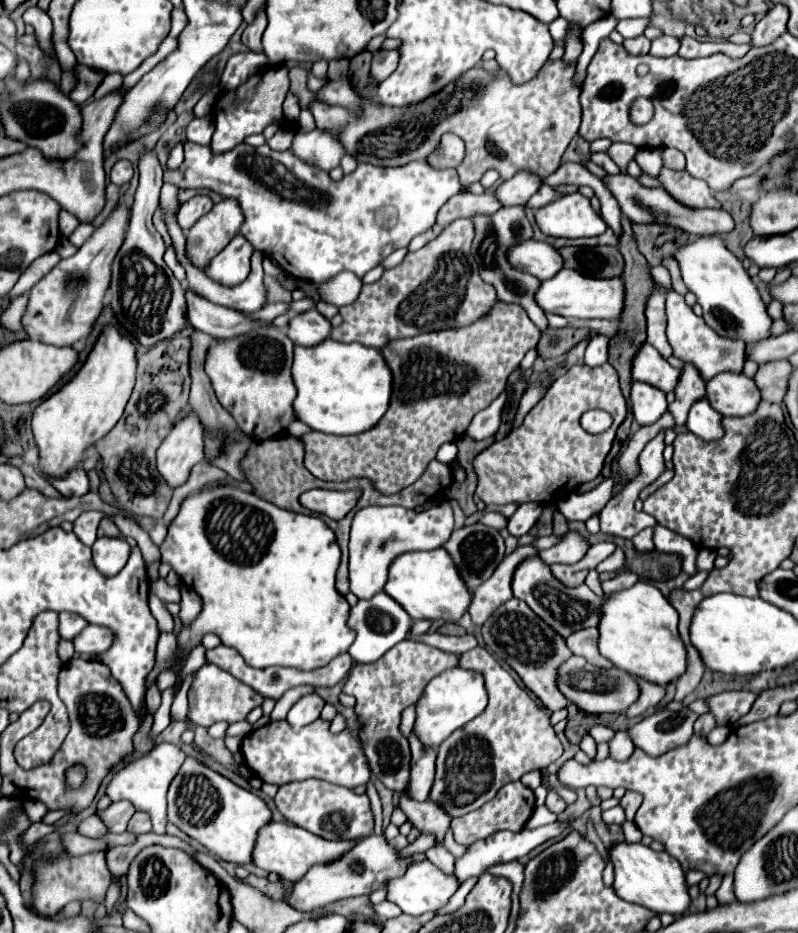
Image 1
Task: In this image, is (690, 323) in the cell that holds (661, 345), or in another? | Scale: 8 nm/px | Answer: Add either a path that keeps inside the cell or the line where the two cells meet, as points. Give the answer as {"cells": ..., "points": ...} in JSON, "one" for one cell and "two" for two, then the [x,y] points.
{"cells":"two","points":[[655,291],[658,291],[660,294],[663,294],[663,299],[665,299],[665,313],[667,318],[666,334],[669,343],[673,348],[673,355]]}

